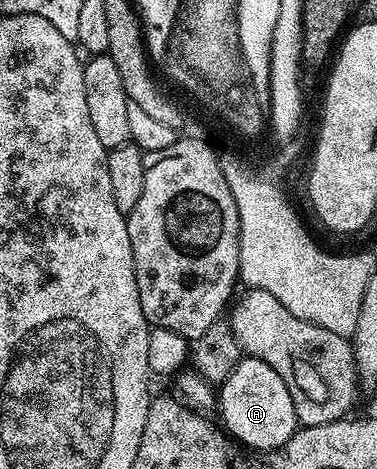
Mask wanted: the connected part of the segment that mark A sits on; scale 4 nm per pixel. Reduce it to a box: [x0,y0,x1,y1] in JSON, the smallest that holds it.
[218,356,299,449]

